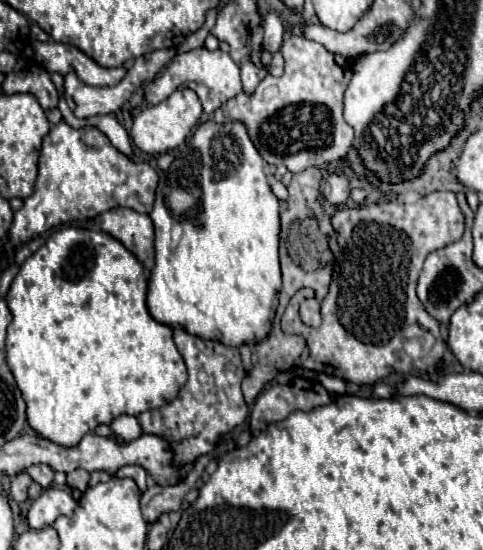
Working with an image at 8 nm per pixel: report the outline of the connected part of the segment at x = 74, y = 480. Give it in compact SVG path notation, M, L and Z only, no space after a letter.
M75 470L75 472L71 472L71 474L67 476L67 484L69 484L71 488L77 486L77 490L85 492L87 486L89 486L89 472L87 472L87 470Z

